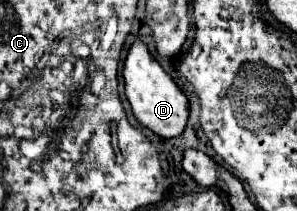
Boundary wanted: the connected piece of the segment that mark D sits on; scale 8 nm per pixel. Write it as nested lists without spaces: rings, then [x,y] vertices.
[[[137,38],[133,42],[125,60],[123,76],[125,76],[125,96],[131,104],[131,110],[137,122],[149,128],[159,138],[181,136],[189,118],[189,100],[179,90],[179,86],[171,80],[171,76],[153,60],[147,46],[143,44],[143,38]]]

